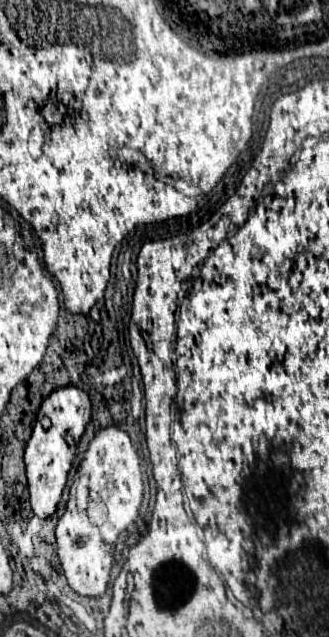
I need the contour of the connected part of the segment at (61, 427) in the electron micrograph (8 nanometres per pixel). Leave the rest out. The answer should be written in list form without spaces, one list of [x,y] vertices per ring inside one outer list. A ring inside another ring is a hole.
[[[62,387],[58,391],[52,391],[50,397],[40,405],[40,417],[34,425],[30,443],[26,445],[24,461],[26,461],[32,511],[40,519],[48,519],[56,513],[56,509],[60,505],[62,491],[66,487],[66,479],[68,479],[68,473],[70,473],[74,457],[76,457],[76,445],[80,443],[80,439],[86,431],[86,425],[90,423],[90,417],[92,417],[90,397],[88,397],[88,393],[84,393],[78,387]],[[40,417],[48,417],[52,425],[48,429],[44,429]]]

